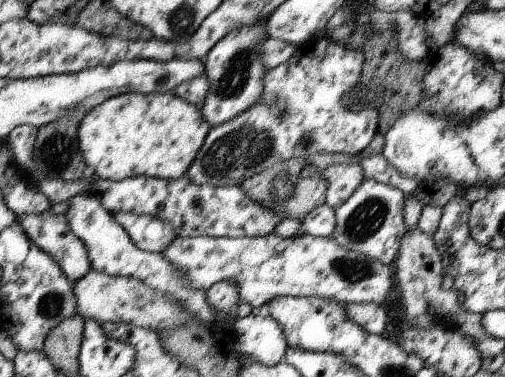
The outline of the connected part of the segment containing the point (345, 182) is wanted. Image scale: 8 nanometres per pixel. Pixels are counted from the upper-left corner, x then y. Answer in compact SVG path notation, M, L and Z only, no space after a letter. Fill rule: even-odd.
M338 164L330 166L324 173L326 177L326 205L337 208L362 185L365 180L364 171L360 164Z

